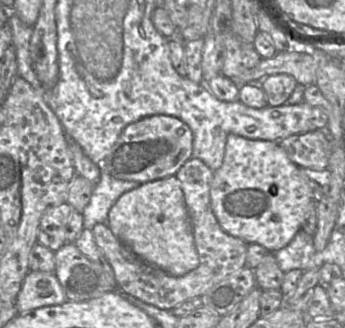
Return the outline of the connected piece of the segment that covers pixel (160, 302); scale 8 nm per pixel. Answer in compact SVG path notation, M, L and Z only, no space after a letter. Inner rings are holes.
M190 158L175 174L181 184L199 256L198 267L183 276L172 276L139 259L112 233L106 224L99 223L92 228L94 240L112 268L120 291L157 308L172 310L184 301L201 297L217 283L246 267L249 243L226 233L212 211L210 184L213 174L214 171L196 158Z

